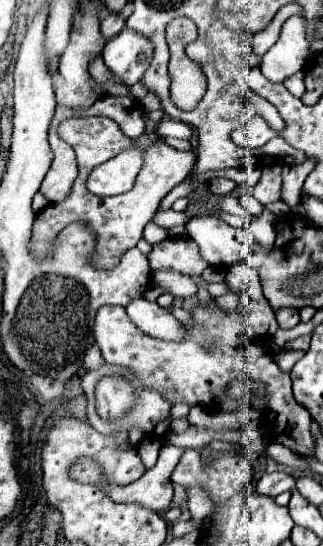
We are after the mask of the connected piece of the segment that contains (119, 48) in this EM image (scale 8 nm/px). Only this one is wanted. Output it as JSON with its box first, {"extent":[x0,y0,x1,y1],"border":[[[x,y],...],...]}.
{"extent":[102,28,154,86],"border":[[[128,28],[108,40],[102,50],[102,58],[108,70],[112,72],[110,82],[122,86],[136,84],[150,64],[152,50],[154,48],[148,38],[134,34]]]}

